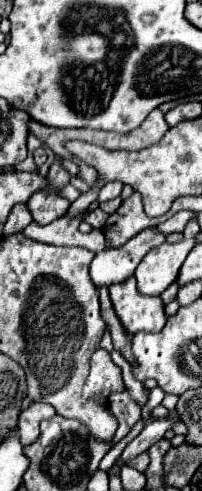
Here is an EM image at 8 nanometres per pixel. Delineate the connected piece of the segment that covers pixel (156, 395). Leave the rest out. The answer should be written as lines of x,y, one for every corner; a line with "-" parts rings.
156,387
151,390
151,393
149,395
149,399
147,401
147,405
143,407
141,417
143,419
147,419
148,416
151,414
151,411
157,407
157,405
160,405
163,398
164,398
164,391
160,387

